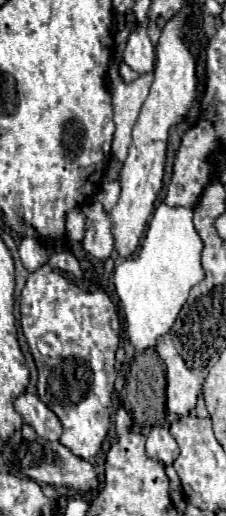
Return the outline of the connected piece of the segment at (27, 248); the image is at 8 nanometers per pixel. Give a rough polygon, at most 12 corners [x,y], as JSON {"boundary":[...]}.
{"boundary":[[22,238],[20,260],[28,272],[48,262],[36,238]]}

